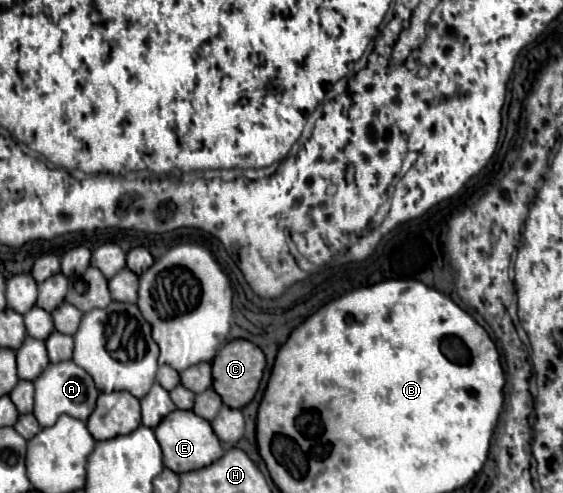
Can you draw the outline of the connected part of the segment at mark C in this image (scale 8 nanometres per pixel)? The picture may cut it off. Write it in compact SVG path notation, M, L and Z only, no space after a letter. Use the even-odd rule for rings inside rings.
M232 340L212 360L212 378L214 378L212 388L220 394L220 398L224 400L226 406L244 408L254 398L254 394L260 386L264 366L266 366L266 358L256 344L252 344L248 340Z

